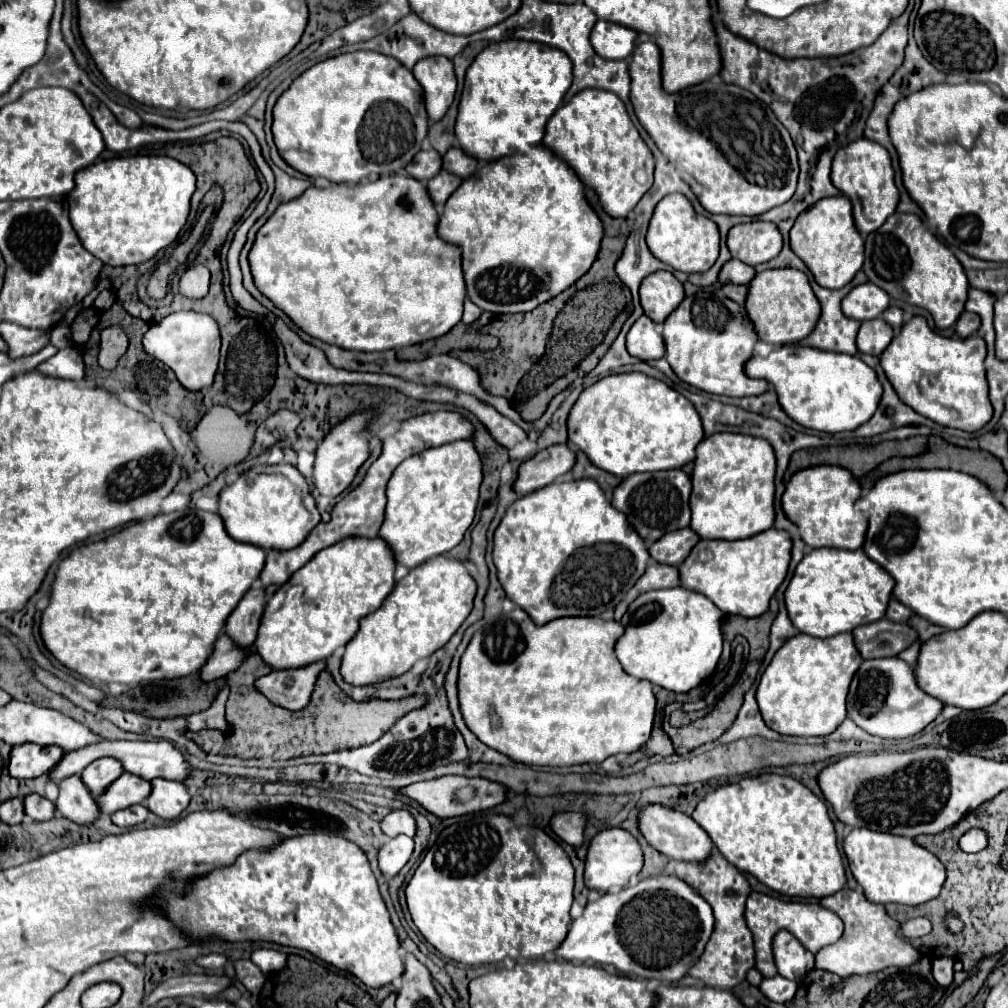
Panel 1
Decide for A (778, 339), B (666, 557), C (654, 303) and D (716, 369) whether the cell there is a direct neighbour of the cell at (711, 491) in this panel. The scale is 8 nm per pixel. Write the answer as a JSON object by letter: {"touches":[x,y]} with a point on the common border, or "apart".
{"A":"apart","B":{"touches":[695,532]},"C":"apart","D":"apart"}

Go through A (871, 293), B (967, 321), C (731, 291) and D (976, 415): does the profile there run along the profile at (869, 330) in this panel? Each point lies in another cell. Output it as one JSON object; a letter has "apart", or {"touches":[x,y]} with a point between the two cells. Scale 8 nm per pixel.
{"A":{"touches":[870,319]},"B":"apart","C":"apart","D":{"touches":[887,345]}}

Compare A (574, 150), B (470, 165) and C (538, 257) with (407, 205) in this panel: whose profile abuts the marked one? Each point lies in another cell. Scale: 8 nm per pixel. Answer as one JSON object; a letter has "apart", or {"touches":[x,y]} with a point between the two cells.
{"A":"apart","B":"apart","C":{"touches":[459,251]}}

